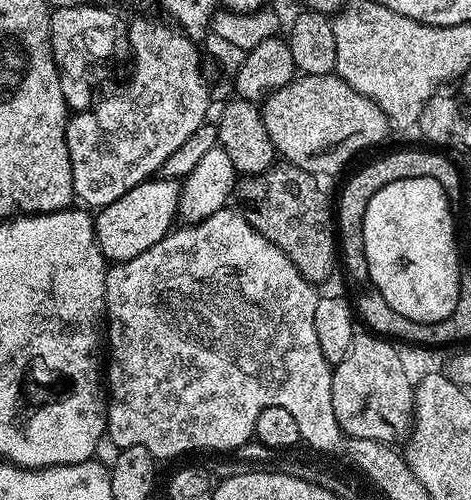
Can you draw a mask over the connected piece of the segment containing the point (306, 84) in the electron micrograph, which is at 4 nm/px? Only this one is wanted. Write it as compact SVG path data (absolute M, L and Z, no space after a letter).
M304 75L292 79L289 85L277 89L262 100L261 112L265 129L275 146L276 152L290 166L299 167L302 171L308 171L311 175L335 175L358 151L366 147L375 147L387 135L389 120L387 114L381 110L375 102L361 93L357 93L338 75Z

